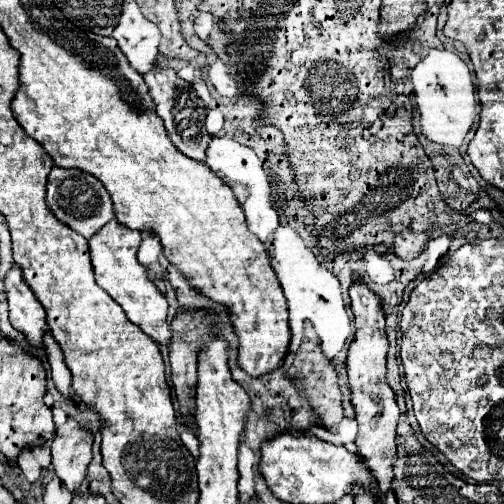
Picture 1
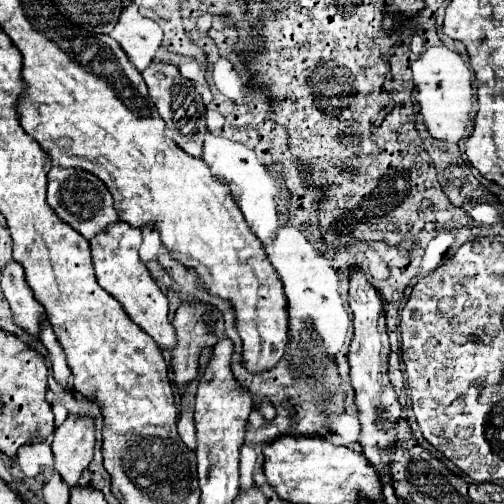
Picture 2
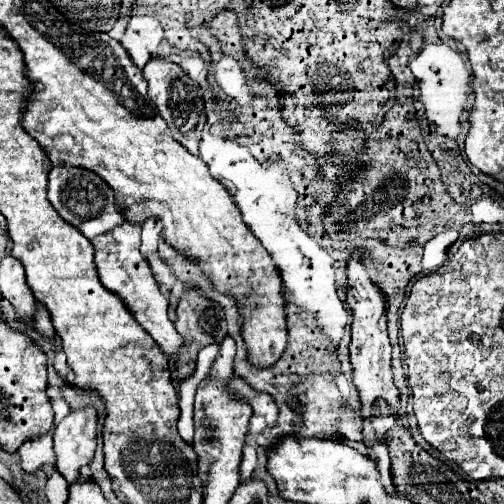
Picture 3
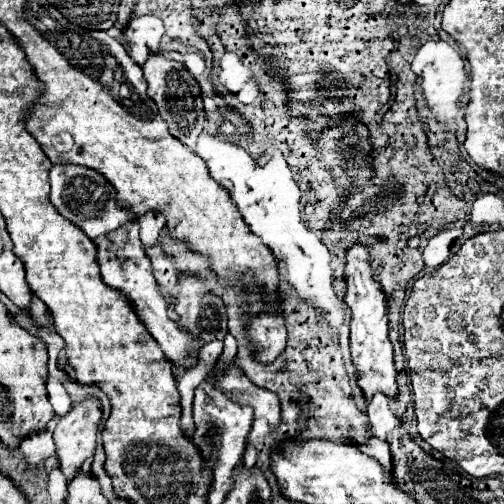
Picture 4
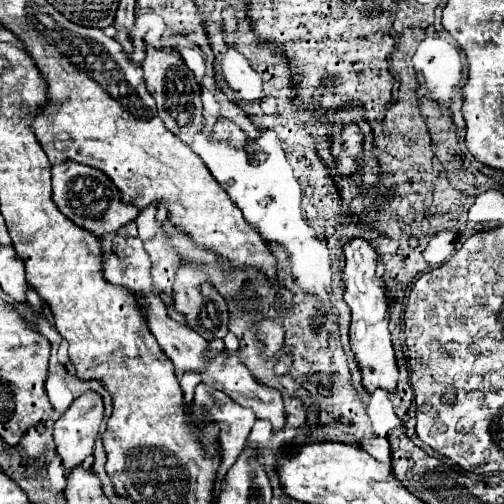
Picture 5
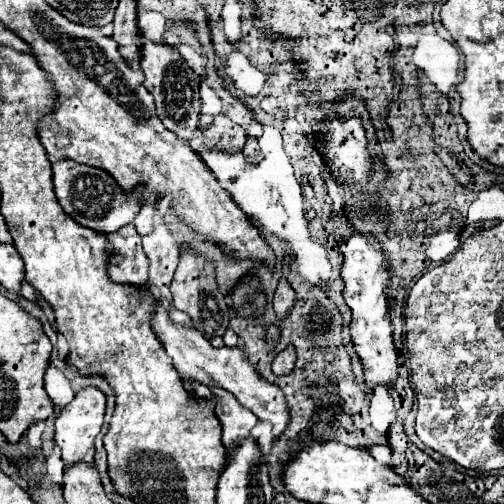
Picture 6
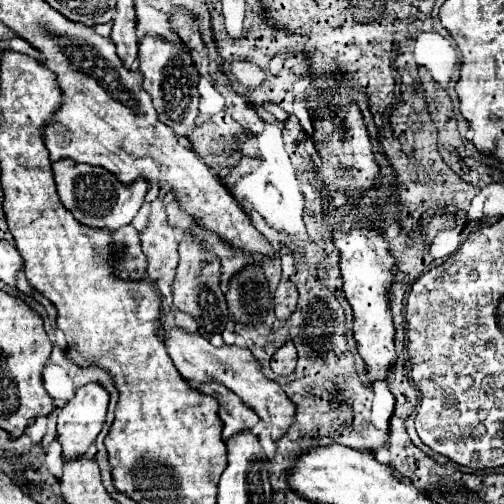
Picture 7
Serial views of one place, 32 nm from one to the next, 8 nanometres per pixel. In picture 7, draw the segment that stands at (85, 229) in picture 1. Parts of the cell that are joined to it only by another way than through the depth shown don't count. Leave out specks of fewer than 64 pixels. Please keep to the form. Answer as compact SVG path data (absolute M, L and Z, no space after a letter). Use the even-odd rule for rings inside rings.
M58 160L52 164L56 190L60 196L60 202L66 210L80 220L80 224L86 224L90 228L106 228L110 232L126 226L132 222L132 218L138 214L148 186L144 180L136 180L136 184L130 184L124 188L112 174L108 174L100 166L88 166L88 164L76 164L72 160Z

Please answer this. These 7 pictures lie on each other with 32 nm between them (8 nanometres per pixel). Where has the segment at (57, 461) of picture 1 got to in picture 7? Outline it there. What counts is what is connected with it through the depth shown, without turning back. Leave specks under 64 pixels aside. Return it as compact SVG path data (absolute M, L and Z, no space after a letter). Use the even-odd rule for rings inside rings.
M88 384L76 390L74 398L60 410L58 422L56 422L56 432L58 432L56 440L62 446L64 460L76 460L88 452L88 448L94 444L96 436L104 426L106 410L108 410L108 392L102 386Z

